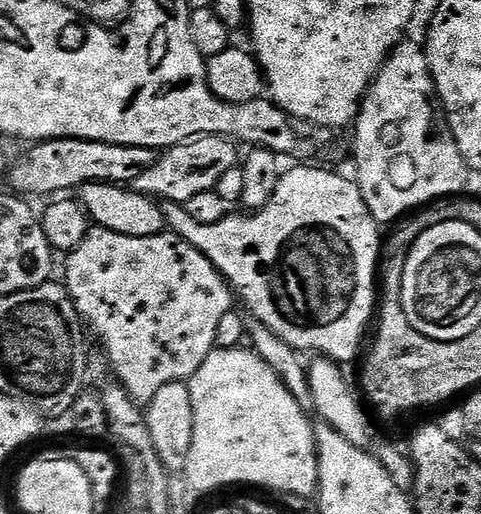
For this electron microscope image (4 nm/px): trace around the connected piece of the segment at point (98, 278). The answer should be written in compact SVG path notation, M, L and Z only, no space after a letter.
M93 227L83 239L83 243L79 243L79 247L75 247L72 253L64 258L64 261L65 278L63 278L63 284L70 299L73 300L73 306L77 308L78 318L88 328L90 325L97 332L97 337L101 340L101 349L105 352L105 357L109 360L114 375L117 376L114 377L116 384L121 385L141 407L149 405L151 399L155 399L156 393L161 388L167 387L167 383L188 382L189 378L195 375L195 371L199 371L199 367L203 367L203 359L207 359L207 355L211 355L215 348L215 331L219 327L220 321L223 320L223 315L231 312L235 305L234 294L221 272L198 249L188 245L176 233L166 231L150 237L128 237L127 235L119 235L110 229Z

